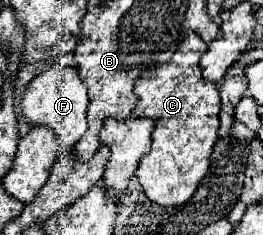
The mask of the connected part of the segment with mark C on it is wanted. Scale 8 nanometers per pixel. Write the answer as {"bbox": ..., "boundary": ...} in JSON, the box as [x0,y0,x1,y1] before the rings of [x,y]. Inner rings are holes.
{"bbox":[133,32,219,206],"boundary":[[[189,32],[183,44],[177,48],[173,58],[165,66],[157,66],[143,74],[137,80],[135,94],[139,96],[139,102],[133,110],[135,116],[149,116],[155,120],[155,130],[153,130],[153,144],[151,152],[145,154],[137,166],[135,176],[139,178],[143,192],[147,194],[149,200],[157,202],[159,206],[181,206],[185,204],[205,178],[209,170],[209,156],[213,152],[213,146],[217,142],[217,130],[219,130],[219,90],[213,82],[205,80],[199,70],[199,60],[203,52],[207,50],[207,44],[195,34]]]}

